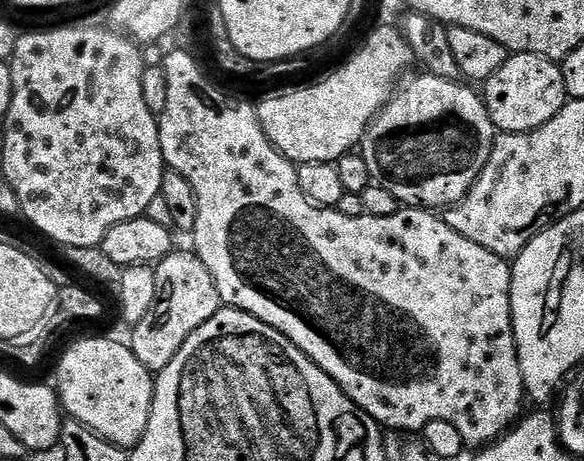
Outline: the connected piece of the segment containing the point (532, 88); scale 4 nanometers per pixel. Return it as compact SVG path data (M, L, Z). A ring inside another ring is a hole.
M519 51L510 54L502 67L485 80L483 98L487 113L498 132L527 133L539 129L565 108L567 96L561 64L535 53Z

